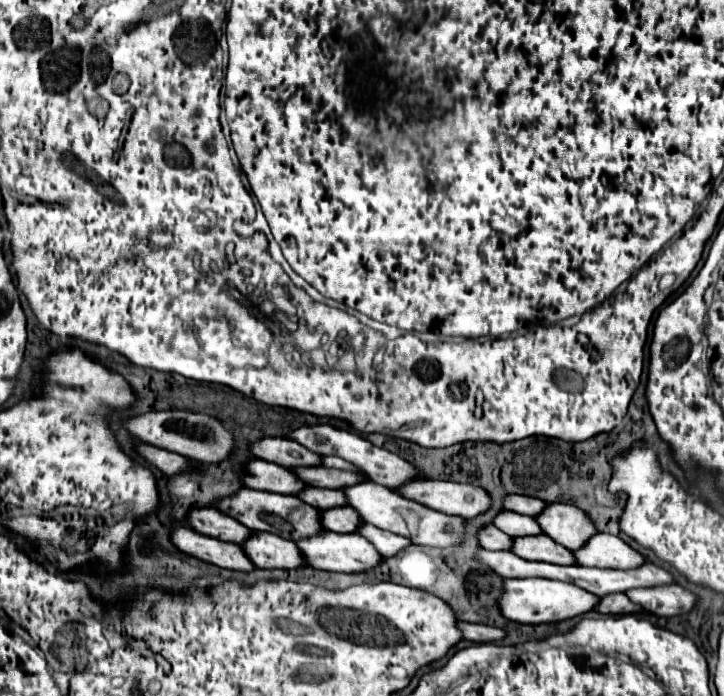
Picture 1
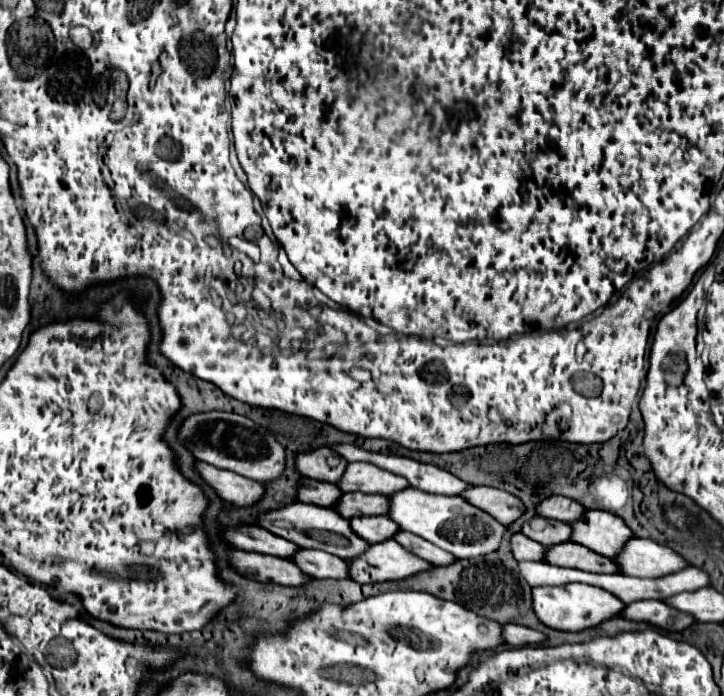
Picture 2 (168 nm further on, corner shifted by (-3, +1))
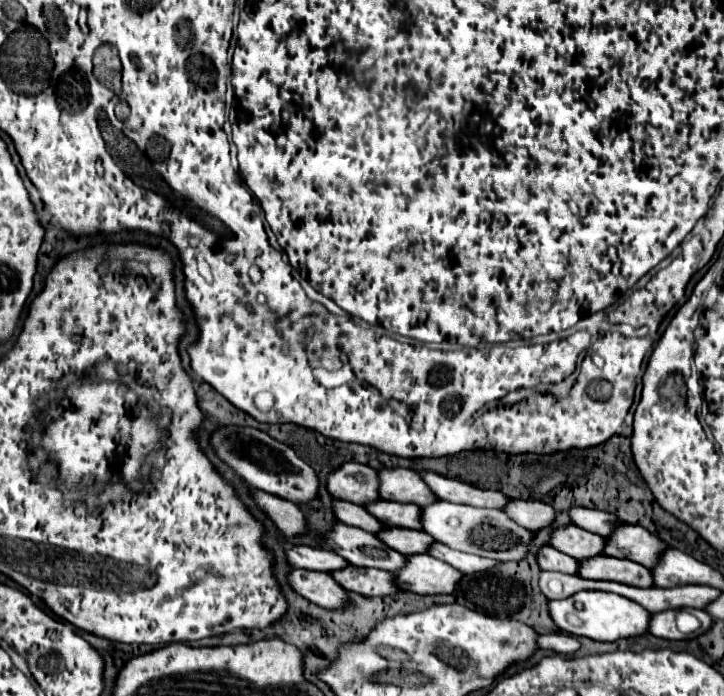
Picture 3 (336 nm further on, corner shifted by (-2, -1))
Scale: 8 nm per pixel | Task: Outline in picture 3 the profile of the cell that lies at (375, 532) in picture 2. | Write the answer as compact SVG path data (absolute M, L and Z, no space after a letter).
M384 527L384 531L378 531L376 537L396 549L402 555L414 555L414 553L426 553L430 543L434 541L430 535L424 535L424 531L416 529L402 529L402 527Z

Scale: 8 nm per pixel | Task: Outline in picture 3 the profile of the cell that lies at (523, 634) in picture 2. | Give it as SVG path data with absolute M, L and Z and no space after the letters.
M548 633L548 635L538 635L536 643L540 649L552 649L556 653L574 653L580 643L574 635L568 633Z

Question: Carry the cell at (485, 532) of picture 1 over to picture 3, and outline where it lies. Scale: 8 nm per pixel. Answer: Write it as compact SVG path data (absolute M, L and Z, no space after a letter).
M542 545L538 549L538 555L536 555L536 563L540 569L544 571L560 571L560 573L572 573L576 575L576 567L578 567L578 561L556 551L554 547L550 545Z

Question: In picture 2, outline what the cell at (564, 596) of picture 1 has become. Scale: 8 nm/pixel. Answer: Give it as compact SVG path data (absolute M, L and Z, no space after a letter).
M569 583L563 587L535 587L533 589L533 609L537 617L551 629L559 631L585 631L601 625L613 617L621 615L621 605L625 605L619 597L613 597L609 591L585 583Z

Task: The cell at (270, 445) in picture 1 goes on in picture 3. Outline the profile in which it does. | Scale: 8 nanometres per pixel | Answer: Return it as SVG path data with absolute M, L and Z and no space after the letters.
M342 463L338 469L328 473L326 487L332 497L344 499L356 505L376 501L376 469L362 463Z

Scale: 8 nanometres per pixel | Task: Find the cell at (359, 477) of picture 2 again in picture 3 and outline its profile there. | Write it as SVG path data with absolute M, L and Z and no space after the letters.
M378 469L378 495L386 501L400 501L400 503L414 503L424 507L424 503L434 503L436 495L424 487L424 481L412 469Z

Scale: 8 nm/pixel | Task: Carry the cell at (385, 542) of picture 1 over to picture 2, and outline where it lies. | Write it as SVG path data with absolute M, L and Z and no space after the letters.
M401 531L401 533L395 537L395 541L397 541L399 545L403 545L405 549L413 551L415 555L423 557L425 561L433 563L433 565L451 565L453 561L457 561L457 557L451 555L449 551L443 551L441 547L437 547L437 545L433 545L433 543L429 543L429 541L425 541L423 537L413 535L413 533L407 533L407 531Z

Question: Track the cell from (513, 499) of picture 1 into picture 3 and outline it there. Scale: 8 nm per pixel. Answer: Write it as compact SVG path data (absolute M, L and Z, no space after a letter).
M570 507L568 509L568 517L574 525L598 533L598 535L608 535L608 531L612 531L612 527L616 527L616 523L620 519L616 519L616 515L606 513L606 511L598 511L598 509L586 509L586 507Z

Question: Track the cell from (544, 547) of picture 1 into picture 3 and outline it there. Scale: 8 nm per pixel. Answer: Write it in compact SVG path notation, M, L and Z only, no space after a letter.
M596 555L592 559L578 561L578 575L584 579L604 579L604 581L620 581L634 587L652 585L650 571L640 563L632 563L628 559L616 559L606 555Z

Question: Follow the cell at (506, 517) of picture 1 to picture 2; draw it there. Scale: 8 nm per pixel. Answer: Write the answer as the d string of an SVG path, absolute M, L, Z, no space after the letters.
M533 517L527 525L523 525L523 533L545 547L553 547L559 543L571 541L573 531L569 529L569 523L561 523L545 517Z

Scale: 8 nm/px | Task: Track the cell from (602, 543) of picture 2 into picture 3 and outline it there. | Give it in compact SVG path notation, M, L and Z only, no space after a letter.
M620 523L614 527L612 535L606 537L604 555L628 559L650 569L652 555L656 555L656 551L664 551L664 547L668 545L660 543L660 539L652 537L650 531L646 531L644 527Z

